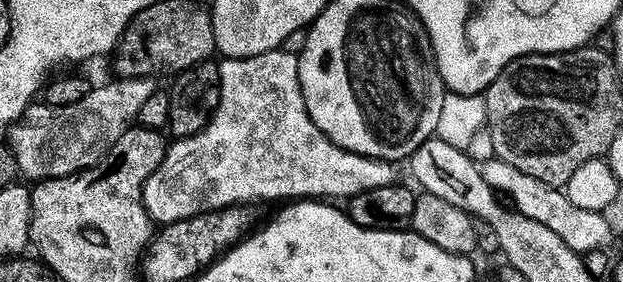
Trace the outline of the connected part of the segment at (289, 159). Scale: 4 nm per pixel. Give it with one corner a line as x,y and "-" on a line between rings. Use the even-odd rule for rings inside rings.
276,49
274,51
266,51
260,55
253,57
245,57
244,59
228,59
226,57
218,60
219,69
219,103
215,107
215,112
211,114
211,119
207,122
207,126
196,135
179,137
168,146
165,157
161,161
161,165
147,179
143,186
143,204
152,220
156,224
162,225
172,223
173,221
181,221
185,217
193,217
199,215
203,211
220,211
222,207
233,207
237,203
254,204
255,199
283,199
279,201
303,201
310,197
312,200
319,201
326,197
331,201
346,201
352,195
357,193
365,193
365,189
377,189
381,185
389,185
396,182
395,175
396,164
385,159
370,159
364,155
358,155
352,151
346,151
338,147
329,137
325,137
325,133
321,133
321,129
317,129
317,125
313,125
313,121
309,117
309,113
305,109
305,97
301,93
301,81
299,80
299,56
294,50

